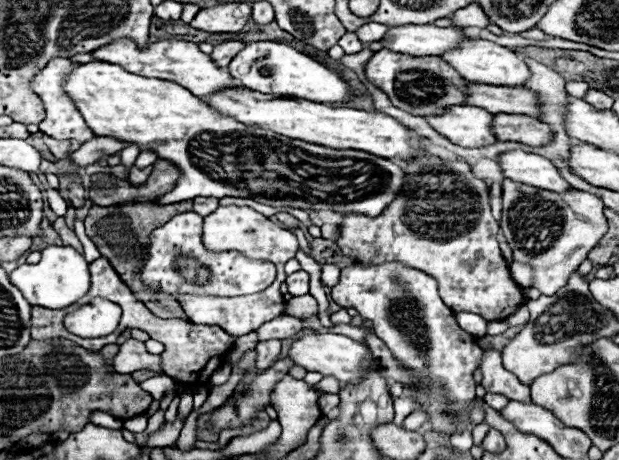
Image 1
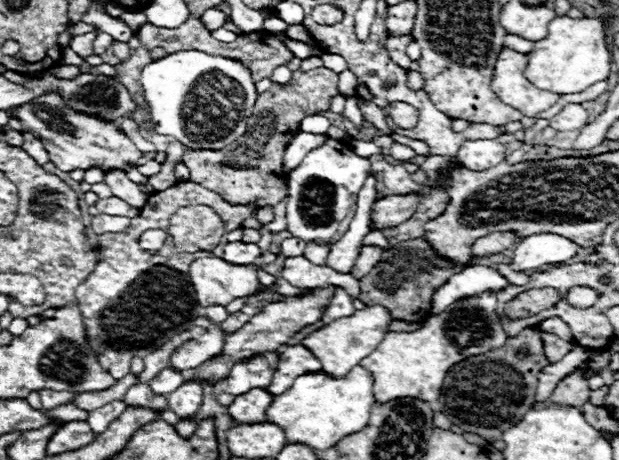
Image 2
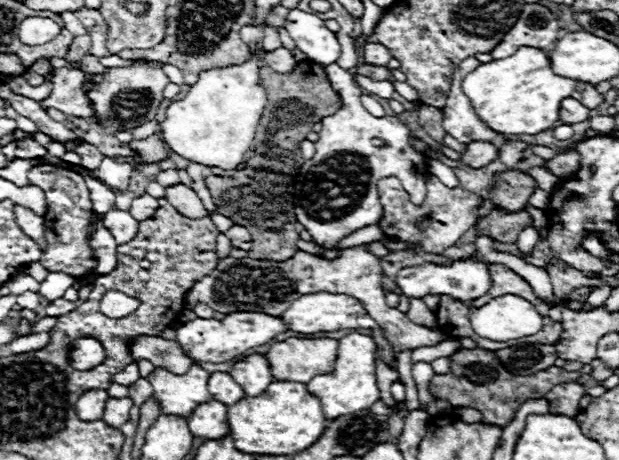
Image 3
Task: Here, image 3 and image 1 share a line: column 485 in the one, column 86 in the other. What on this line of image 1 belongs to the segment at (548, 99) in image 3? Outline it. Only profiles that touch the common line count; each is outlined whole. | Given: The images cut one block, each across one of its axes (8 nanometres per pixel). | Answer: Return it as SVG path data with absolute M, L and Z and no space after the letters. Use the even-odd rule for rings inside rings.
M98 60L82 64L68 76L64 90L72 96L96 136L120 138L122 142L136 144L142 152L152 150L158 154L158 158L178 166L178 186L174 186L172 192L164 194L158 204L184 202L198 196L238 196L252 198L274 208L290 206L306 210L332 210L340 214L364 214L376 218L398 196L404 184L406 172L386 158L376 158L372 154L364 154L362 150L332 150L316 146L312 142L284 138L272 130L260 130L258 126L244 126L242 122L234 122L234 118L222 116L216 108L208 106L176 82L144 78L126 72L118 64ZM322 160L330 160L330 166L320 166Z

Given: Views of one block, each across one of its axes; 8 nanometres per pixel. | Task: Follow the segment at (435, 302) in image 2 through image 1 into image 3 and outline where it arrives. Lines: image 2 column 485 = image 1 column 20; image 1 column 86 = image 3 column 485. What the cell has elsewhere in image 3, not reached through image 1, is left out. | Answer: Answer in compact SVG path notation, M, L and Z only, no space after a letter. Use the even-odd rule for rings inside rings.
M454 260L448 264L422 264L416 268L400 270L394 282L408 298L422 298L426 294L448 294L456 300L470 302L488 292L490 288L488 266L490 266L488 262L472 262L472 260Z

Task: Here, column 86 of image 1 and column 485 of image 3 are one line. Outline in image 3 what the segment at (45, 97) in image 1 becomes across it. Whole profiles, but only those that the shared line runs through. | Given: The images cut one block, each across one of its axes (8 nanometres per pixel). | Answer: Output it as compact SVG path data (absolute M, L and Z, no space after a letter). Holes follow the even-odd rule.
M466 58L452 74L452 84L450 84L450 92L446 98L446 106L442 110L444 114L444 130L454 136L458 142L488 142L494 136L498 136L494 130L490 130L488 126L482 124L482 120L478 118L478 114L474 112L474 108L470 106L468 96L464 96L462 92L462 80L468 72L472 72L480 62L476 58Z

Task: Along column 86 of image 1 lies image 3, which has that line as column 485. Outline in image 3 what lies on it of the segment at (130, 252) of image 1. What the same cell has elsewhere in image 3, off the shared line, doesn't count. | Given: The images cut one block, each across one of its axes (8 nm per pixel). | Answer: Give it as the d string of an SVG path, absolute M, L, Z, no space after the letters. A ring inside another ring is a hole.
M492 210L488 216L478 218L476 234L488 234L498 242L516 242L518 232L530 224L532 224L532 218L524 210L512 212L512 214Z

